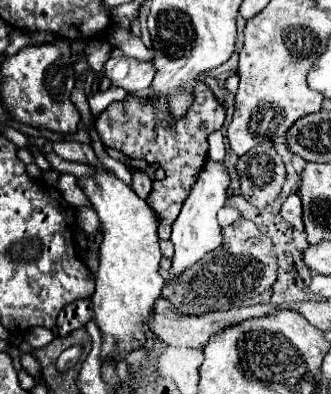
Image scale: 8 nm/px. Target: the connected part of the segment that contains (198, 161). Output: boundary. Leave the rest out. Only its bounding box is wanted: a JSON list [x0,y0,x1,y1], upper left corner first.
[95,80,225,240]

